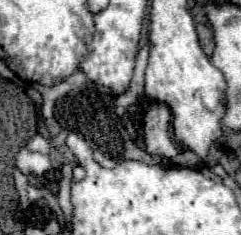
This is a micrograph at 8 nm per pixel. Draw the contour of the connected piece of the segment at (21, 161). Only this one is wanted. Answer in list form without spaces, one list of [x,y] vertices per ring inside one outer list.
[[[26,148],[20,150],[16,166],[26,172],[26,174],[34,174],[34,176],[42,176],[44,172],[48,172],[52,168],[50,164],[50,156],[48,154],[38,154],[38,152],[30,152]]]

